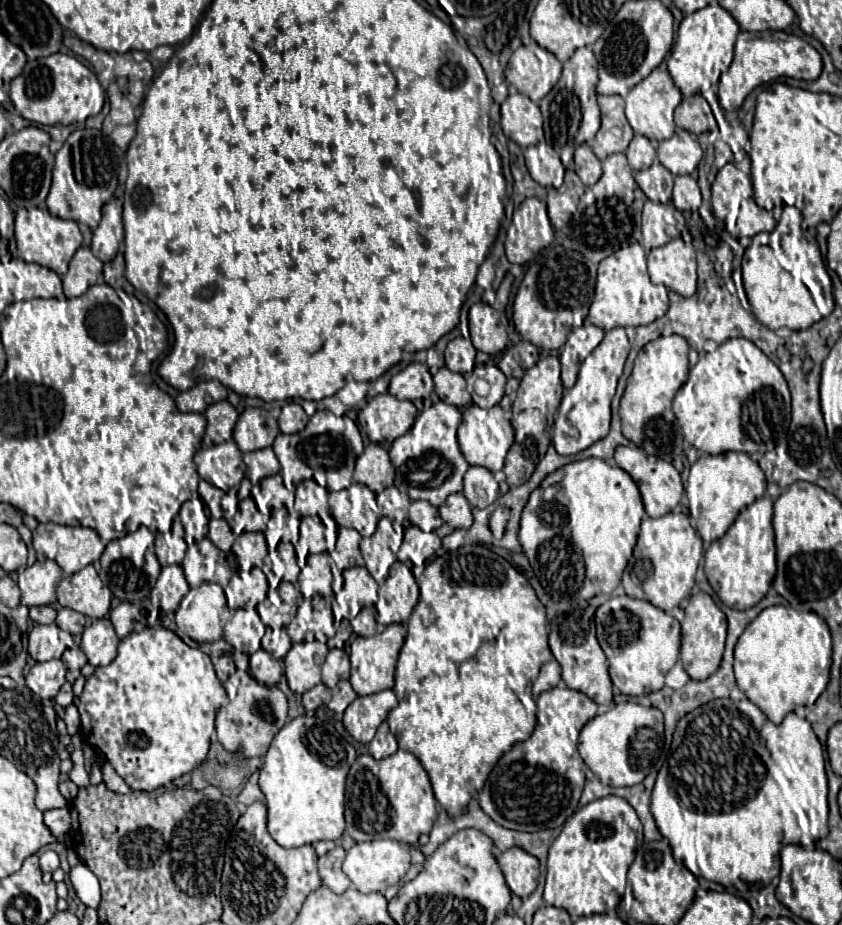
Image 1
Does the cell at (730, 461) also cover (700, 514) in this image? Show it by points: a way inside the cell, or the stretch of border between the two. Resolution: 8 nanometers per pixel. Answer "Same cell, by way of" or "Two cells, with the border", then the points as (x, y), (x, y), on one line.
Same cell, by way of (716, 511)

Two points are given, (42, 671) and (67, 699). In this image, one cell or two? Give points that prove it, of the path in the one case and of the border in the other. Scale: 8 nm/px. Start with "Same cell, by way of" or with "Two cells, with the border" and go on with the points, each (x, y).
Two cells, with the border (53, 701), (57, 694), (59, 693), (61, 687), (67, 682)

